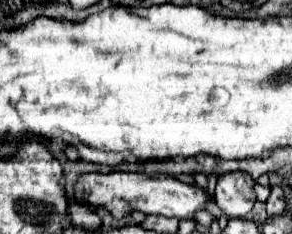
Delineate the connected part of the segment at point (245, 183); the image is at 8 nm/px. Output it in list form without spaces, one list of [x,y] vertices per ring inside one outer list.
[[[231,171],[219,175],[215,203],[227,217],[245,217],[255,203],[253,179],[249,173]]]

